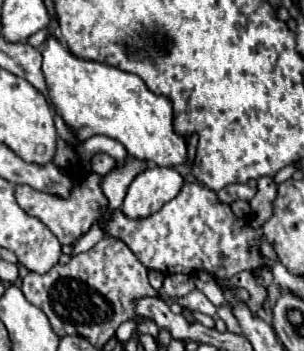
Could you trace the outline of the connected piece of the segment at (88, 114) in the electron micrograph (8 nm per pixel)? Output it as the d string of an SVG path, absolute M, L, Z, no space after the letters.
M48 37L42 57L42 71L50 89L50 99L66 125L76 129L80 141L94 135L106 135L120 141L130 157L152 161L160 167L186 165L186 137L174 133L174 111L168 97L148 91L138 75L72 55L64 43L54 37Z

